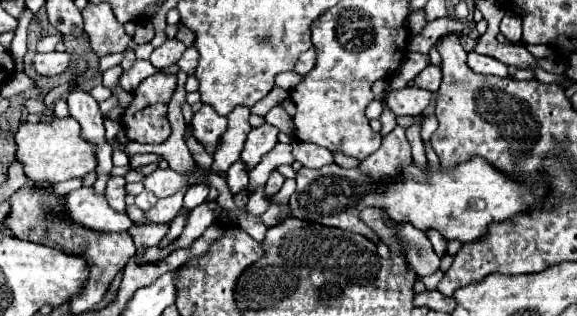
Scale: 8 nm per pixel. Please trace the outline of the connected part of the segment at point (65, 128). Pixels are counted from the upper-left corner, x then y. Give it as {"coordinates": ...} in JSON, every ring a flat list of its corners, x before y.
{"coordinates":[[54,116,52,122,38,122,38,124,24,122,16,132,16,146,18,146,16,158,24,164,30,182,58,184,70,178,82,178,98,164,94,146,90,146,90,142,86,142,80,136,80,124,72,116,66,118]]}

